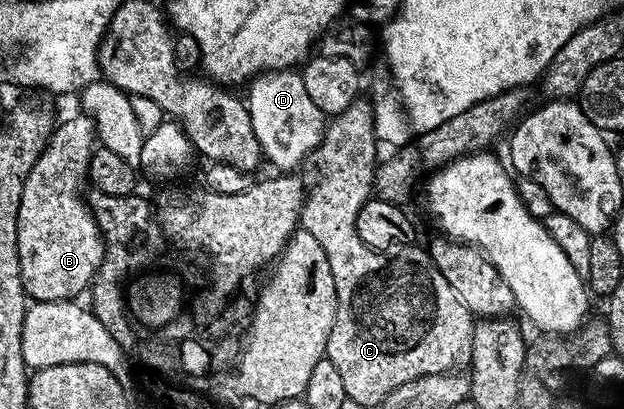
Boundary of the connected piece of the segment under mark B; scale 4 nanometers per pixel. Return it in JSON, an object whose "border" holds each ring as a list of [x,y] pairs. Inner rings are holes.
{"border":[[[76,113],[73,119],[68,119],[64,124],[57,126],[52,132],[52,138],[48,140],[48,145],[44,152],[38,157],[38,161],[34,161],[34,169],[26,177],[26,185],[22,185],[22,201],[18,205],[18,265],[22,265],[22,285],[24,286],[24,294],[29,300],[38,302],[62,302],[64,300],[75,300],[76,295],[80,295],[89,290],[94,273],[98,269],[98,265],[104,260],[104,238],[100,235],[100,230],[96,224],[95,217],[88,210],[87,202],[79,195],[80,186],[85,186],[88,177],[88,166],[92,152],[97,146],[96,127],[92,124],[92,120],[83,113]]]}

